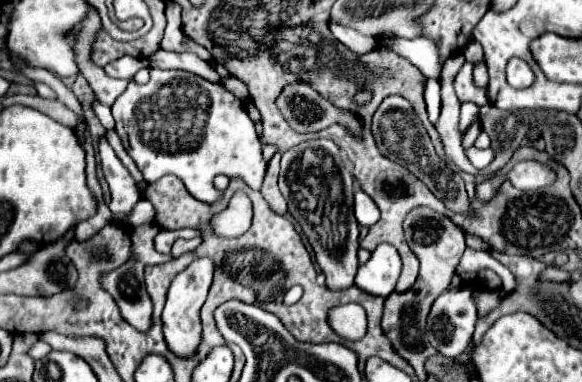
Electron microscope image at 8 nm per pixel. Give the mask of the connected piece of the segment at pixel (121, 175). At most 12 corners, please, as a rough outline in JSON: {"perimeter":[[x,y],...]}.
{"perimeter":[[100,139],[100,161],[110,185],[110,211],[130,213],[136,181]]}

